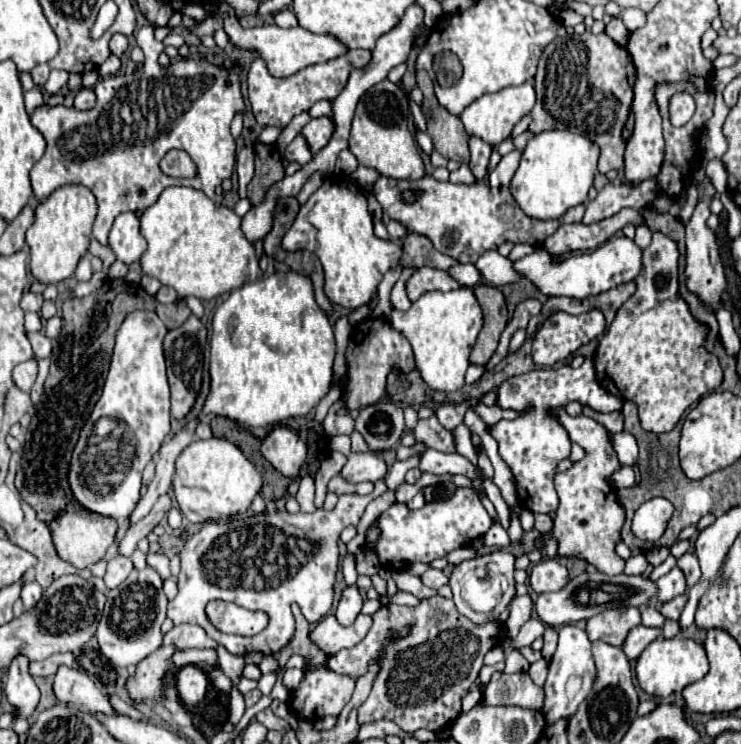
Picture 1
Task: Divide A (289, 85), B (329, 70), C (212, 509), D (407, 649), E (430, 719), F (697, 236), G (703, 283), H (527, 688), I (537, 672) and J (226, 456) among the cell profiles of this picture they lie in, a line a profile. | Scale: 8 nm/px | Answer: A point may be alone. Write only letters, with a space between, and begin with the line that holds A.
A B
C J
D E
F G
H
I

